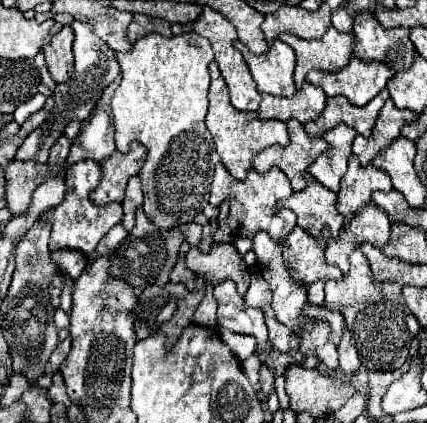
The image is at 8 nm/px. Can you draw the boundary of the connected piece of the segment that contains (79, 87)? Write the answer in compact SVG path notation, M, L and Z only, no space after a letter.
M73 20L71 28L75 30L75 42L73 42L73 54L75 54L75 72L73 78L69 78L67 82L59 84L55 90L55 106L51 110L51 116L43 122L43 128L49 130L49 134L43 138L43 146L39 150L39 154L35 156L37 162L45 164L47 156L49 156L49 148L53 146L53 142L63 134L63 128L67 122L71 120L85 120L91 110L97 106L97 100L101 98L101 92L119 78L119 62L115 58L115 50L109 48L95 32L93 26L89 26L87 22L79 22Z

